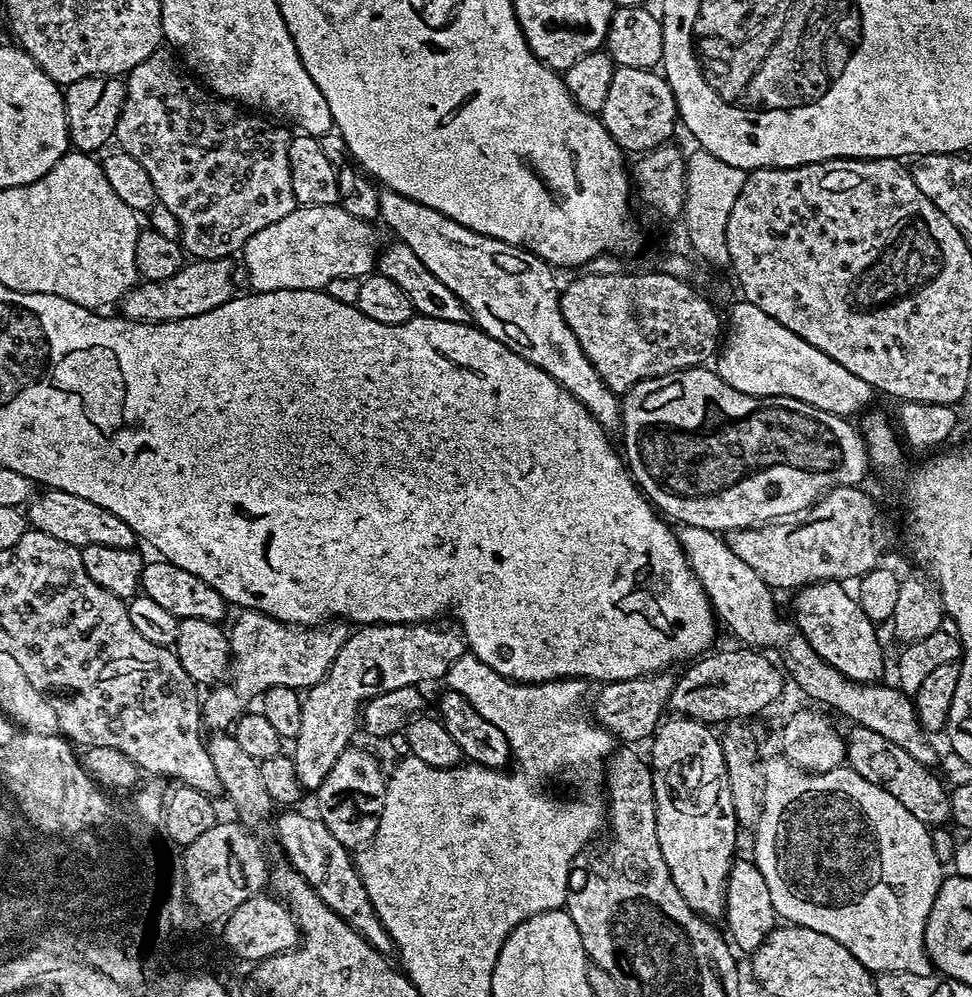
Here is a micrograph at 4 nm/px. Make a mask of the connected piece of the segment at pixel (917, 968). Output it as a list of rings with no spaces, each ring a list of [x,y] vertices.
[[[777,758],[764,768],[764,799],[756,830],[754,863],[762,878],[766,878],[770,902],[774,902],[774,910],[781,921],[797,924],[799,928],[806,930],[818,930],[818,934],[827,934],[829,938],[834,938],[834,942],[842,942],[842,946],[846,946],[846,950],[850,950],[850,954],[854,954],[854,958],[858,958],[858,962],[862,962],[862,966],[866,966],[873,974],[909,972],[926,976],[933,971],[934,965],[924,949],[924,927],[934,906],[934,898],[946,879],[946,872],[940,869],[940,856],[936,853],[935,846],[928,844],[929,825],[917,822],[914,814],[910,814],[910,810],[906,810],[906,806],[902,806],[898,798],[890,798],[886,790],[872,787],[870,782],[866,782],[866,778],[862,778],[862,774],[851,770],[805,772],[796,765],[789,764],[787,760]]]

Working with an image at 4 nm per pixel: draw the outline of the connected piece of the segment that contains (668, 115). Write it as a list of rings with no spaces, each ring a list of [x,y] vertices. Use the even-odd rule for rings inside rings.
[[[617,67],[614,78],[610,78],[610,90],[606,102],[599,112],[600,121],[610,138],[625,153],[643,154],[667,144],[678,132],[678,113],[672,86],[659,71],[647,68]]]

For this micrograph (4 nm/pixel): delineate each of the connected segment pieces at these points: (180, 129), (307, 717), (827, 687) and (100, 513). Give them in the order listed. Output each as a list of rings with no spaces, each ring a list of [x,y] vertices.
[[[158,50],[154,54],[150,54],[150,58],[146,58],[146,62],[138,62],[138,66],[134,66],[134,70],[127,72],[124,86],[124,109],[118,118],[115,143],[120,143],[117,144],[119,151],[130,154],[130,158],[134,158],[134,162],[138,162],[142,165],[142,170],[146,170],[146,174],[150,174],[150,182],[154,182],[157,201],[162,206],[166,206],[166,210],[171,210],[174,218],[178,218],[179,241],[189,257],[197,260],[222,260],[235,257],[235,252],[237,255],[243,249],[244,243],[254,234],[258,234],[258,230],[266,230],[266,226],[286,218],[286,214],[290,214],[298,207],[294,198],[294,185],[290,183],[289,129],[263,115],[253,114],[243,107],[237,106],[233,101],[213,94],[207,87],[197,83],[187,71],[180,72],[181,65],[178,63],[177,57],[173,53],[172,57],[170,53],[164,51]]]
[[[435,623],[427,624],[365,624],[357,627],[349,635],[348,640],[338,650],[338,658],[330,666],[330,670],[316,683],[313,688],[303,693],[302,723],[294,741],[296,749],[290,752],[296,773],[300,779],[301,789],[315,790],[326,782],[326,774],[330,774],[334,762],[353,743],[352,735],[358,732],[358,717],[361,715],[364,703],[374,698],[380,692],[402,690],[402,686],[420,686],[423,680],[440,680],[447,677],[450,666],[465,655],[464,637],[459,631],[451,632],[448,628],[436,628]]]
[[[684,526],[679,529],[678,539],[689,568],[699,578],[713,612],[740,639],[737,641],[757,650],[780,652],[784,658],[783,671],[790,677],[791,683],[793,680],[810,699],[825,704],[820,705],[825,709],[833,708],[834,711],[841,712],[846,719],[852,720],[848,722],[853,725],[874,730],[874,734],[882,734],[882,738],[890,738],[890,742],[902,746],[902,750],[909,752],[913,758],[918,758],[918,762],[929,766],[937,763],[938,753],[936,754],[935,746],[928,741],[931,740],[929,733],[918,722],[913,697],[901,692],[899,687],[891,683],[860,684],[856,680],[848,680],[838,674],[834,666],[818,658],[818,654],[814,654],[814,648],[810,646],[810,642],[806,642],[795,623],[780,616],[773,589],[742,558],[738,558],[734,550],[730,550],[727,539],[721,533]]]
[[[44,490],[41,493],[26,508],[29,525],[35,531],[50,534],[50,538],[58,538],[58,542],[66,542],[79,549],[86,546],[137,547],[138,538],[134,530],[130,530],[130,526],[126,526],[118,514],[110,514],[110,510],[102,510],[102,506],[86,498],[78,498],[78,494],[55,490]]]

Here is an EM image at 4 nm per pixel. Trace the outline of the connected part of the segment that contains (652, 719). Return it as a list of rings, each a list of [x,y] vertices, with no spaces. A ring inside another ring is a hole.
[[[672,670],[654,672],[651,676],[639,676],[629,680],[610,680],[599,685],[600,693],[592,704],[591,719],[605,728],[617,741],[636,742],[656,735],[666,716],[668,699],[674,690],[678,676]]]

